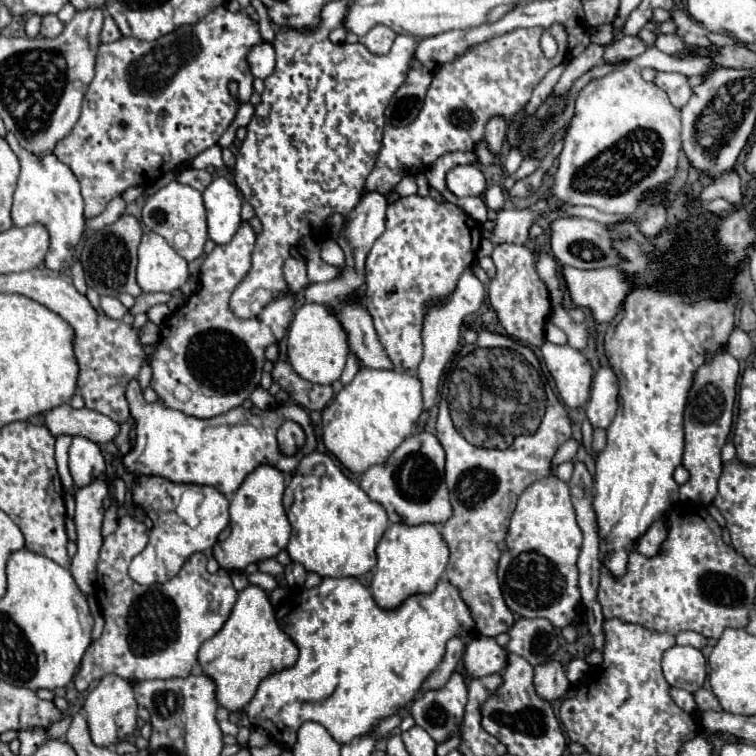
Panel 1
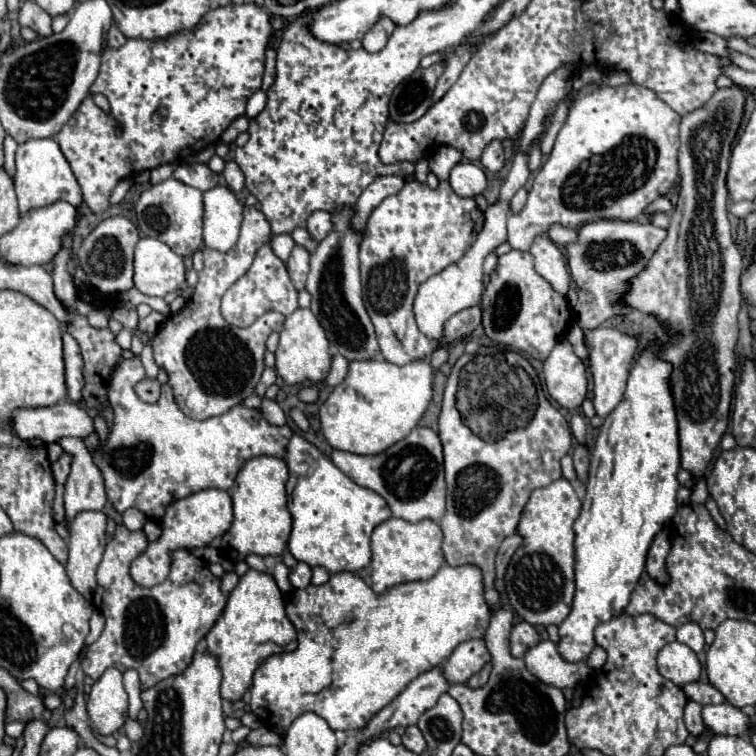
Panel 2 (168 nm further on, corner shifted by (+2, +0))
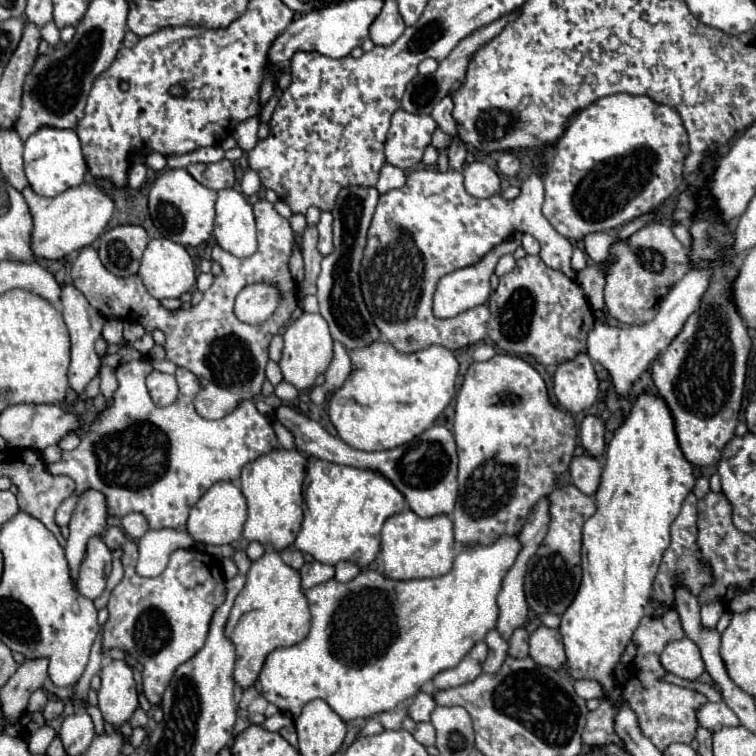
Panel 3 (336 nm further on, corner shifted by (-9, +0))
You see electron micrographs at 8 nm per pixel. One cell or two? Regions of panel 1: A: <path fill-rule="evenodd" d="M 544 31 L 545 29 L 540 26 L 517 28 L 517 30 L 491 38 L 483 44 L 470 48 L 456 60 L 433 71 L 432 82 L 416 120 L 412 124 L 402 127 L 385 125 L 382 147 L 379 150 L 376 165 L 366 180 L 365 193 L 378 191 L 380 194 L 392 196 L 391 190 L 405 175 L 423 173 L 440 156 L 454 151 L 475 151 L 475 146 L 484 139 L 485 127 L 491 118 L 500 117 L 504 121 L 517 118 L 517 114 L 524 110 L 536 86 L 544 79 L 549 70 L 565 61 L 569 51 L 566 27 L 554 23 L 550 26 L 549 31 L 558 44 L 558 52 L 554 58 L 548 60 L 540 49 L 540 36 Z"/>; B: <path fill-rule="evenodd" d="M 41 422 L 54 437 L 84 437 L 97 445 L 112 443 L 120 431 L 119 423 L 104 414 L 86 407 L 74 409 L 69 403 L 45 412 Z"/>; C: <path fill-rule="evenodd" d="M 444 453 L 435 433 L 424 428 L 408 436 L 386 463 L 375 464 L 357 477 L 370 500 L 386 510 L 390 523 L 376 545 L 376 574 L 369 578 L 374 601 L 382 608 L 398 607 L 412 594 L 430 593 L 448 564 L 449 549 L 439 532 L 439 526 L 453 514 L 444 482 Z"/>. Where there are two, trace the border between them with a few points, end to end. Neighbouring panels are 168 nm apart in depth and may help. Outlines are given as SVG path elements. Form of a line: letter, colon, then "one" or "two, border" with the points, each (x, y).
A: one
B: one
C: two, border (390, 524), (392, 522), (400, 522), (413, 525), (428, 522), (438, 526)

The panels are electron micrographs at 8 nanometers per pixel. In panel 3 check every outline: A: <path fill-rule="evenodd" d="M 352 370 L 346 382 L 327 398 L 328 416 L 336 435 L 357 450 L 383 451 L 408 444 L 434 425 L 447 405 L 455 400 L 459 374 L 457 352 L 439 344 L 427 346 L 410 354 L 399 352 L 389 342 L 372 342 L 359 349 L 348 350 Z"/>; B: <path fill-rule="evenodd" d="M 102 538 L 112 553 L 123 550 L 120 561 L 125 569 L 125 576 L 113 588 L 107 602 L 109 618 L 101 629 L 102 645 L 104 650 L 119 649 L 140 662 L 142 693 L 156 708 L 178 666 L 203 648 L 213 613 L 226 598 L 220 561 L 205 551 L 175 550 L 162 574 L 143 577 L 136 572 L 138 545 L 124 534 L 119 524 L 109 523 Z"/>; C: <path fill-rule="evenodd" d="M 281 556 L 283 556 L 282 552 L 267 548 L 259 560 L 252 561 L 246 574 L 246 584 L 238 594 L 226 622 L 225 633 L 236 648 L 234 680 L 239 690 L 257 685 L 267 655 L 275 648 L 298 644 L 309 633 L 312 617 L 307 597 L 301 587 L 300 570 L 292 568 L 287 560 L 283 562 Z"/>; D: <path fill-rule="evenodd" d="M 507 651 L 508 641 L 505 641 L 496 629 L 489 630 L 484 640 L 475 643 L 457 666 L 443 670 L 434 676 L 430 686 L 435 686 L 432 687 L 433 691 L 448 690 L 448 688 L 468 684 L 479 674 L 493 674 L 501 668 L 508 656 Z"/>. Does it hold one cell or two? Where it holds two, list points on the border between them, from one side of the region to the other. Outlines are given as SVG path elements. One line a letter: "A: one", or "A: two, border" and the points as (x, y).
A: one
B: one
C: one
D: two, border (484, 640), (487, 652), (481, 664), (482, 672)

